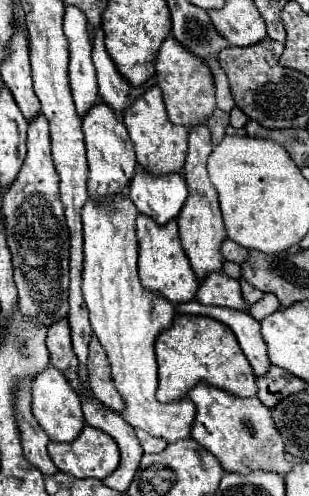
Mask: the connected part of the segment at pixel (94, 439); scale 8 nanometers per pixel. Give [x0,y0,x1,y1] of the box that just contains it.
[49,425,119,479]

